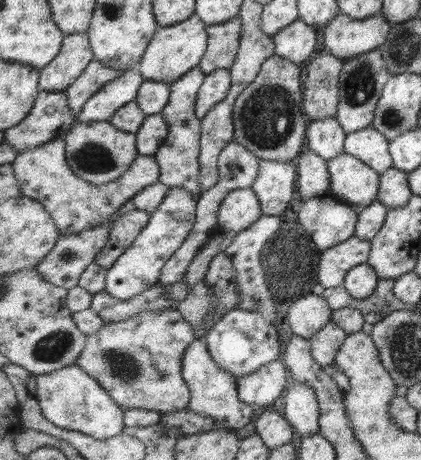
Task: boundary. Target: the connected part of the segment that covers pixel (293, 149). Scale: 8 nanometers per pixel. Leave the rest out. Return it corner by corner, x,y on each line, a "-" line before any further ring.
274,54
269,57
258,77
241,93
234,106
235,139
261,160
297,159
307,138
302,95
302,69
297,63

